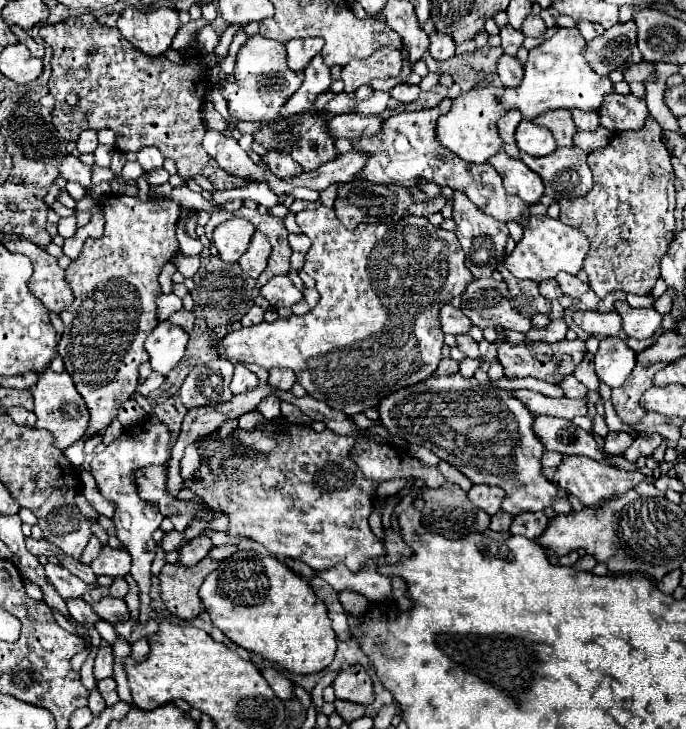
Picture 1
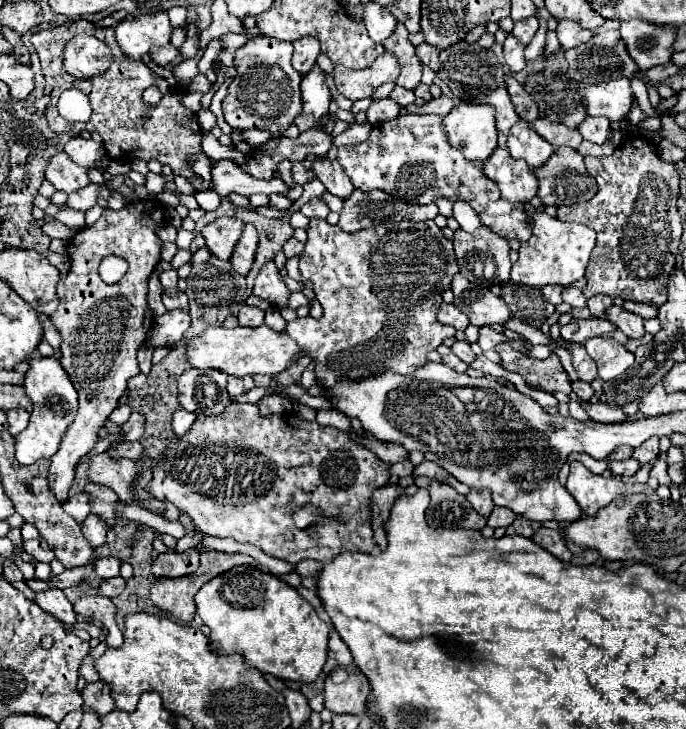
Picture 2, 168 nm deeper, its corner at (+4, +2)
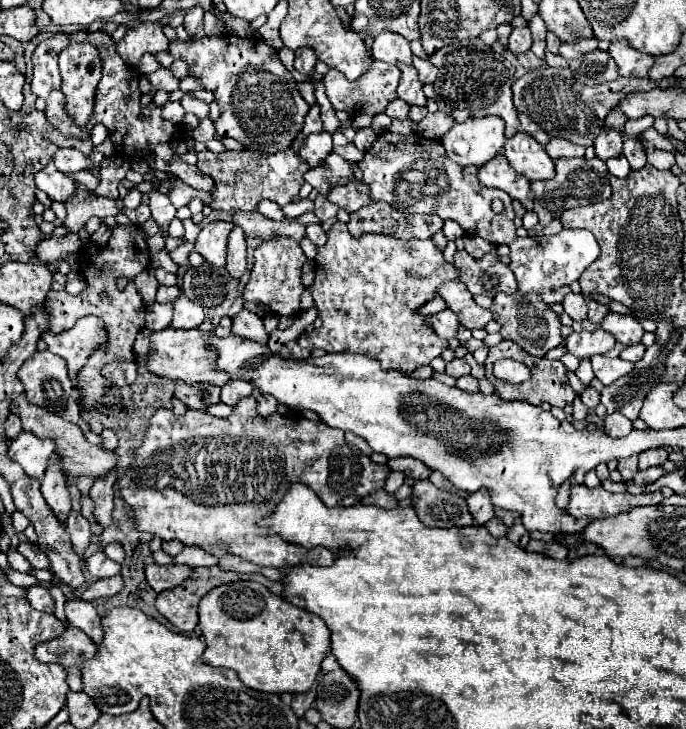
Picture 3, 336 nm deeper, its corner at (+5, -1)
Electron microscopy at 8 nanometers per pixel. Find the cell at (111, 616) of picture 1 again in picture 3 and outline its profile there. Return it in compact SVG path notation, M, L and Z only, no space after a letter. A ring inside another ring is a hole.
M73 599L65 603L65 613L67 613L67 621L85 631L95 643L101 643L103 639L103 627L101 627L101 615L97 613L95 605L91 601L83 601L83 599Z

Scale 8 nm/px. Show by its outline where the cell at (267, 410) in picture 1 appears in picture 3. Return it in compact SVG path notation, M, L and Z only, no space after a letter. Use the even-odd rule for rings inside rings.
M261 395L259 405L257 405L257 413L261 417L267 417L267 415L275 413L277 407L279 407L279 403L277 403L277 399L273 399L273 395Z

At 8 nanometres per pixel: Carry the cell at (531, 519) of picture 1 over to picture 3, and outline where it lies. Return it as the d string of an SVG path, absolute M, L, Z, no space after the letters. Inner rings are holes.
M515 521L515 525L507 531L507 537L519 547L527 547L527 543L529 543L529 531L523 527L521 521Z

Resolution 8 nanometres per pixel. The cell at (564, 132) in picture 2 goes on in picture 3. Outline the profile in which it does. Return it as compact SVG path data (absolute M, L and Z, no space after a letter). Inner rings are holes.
M551 137L549 139L545 151L553 159L559 159L559 157L583 157L585 155L585 147L575 145L575 143L569 143L567 139L557 139L557 137Z

